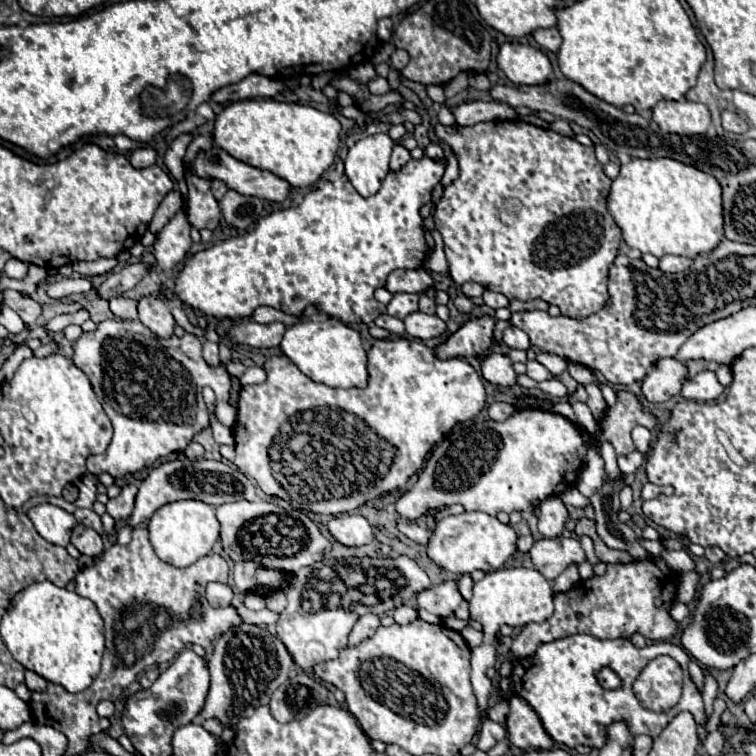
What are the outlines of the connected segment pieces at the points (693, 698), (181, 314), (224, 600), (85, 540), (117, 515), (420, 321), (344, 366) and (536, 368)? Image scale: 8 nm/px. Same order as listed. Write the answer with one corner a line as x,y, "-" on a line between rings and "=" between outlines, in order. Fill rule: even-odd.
570,635
564,639
556,639
552,643
544,643
538,647
536,655
520,659
514,665
512,683
514,683
514,691
536,709
546,731
556,743
562,743
568,747
588,745
588,747
600,749
606,745
608,727
616,721
624,721
632,735
648,735
648,737
658,737
662,729
680,711
690,711
696,723
704,725
706,723
704,703
698,687
692,683
688,675
688,661
690,661
688,653
674,643
662,641
662,643
652,643
652,645
646,645
644,649
638,649
630,643
630,639
600,641
600,639
594,639
592,635
-
658,655
674,657
684,669
682,699
676,707
672,707
666,713
654,713
644,709
638,703
636,695
632,693
632,683
636,681
640,671
646,667
648,661
652,661
-
600,667
612,667
620,675
622,687
618,691
606,691
598,685
596,671
=
182,307
173,308
172,315
176,324
181,326
185,331
193,333
197,337
204,337
204,331
201,328
196,327
189,322
189,319
=
210,583
206,587
206,599
212,607
228,607
230,601
232,601
234,593
230,589
230,585
224,585
224,583
=
76,525
72,529
72,539
70,543
82,553
82,555
88,555
88,557
98,557
102,551
104,551
104,545
102,545
102,537
90,529
90,527
84,527
84,525
=
126,485
122,487
120,495
114,499
108,499
106,511
116,519
116,521
126,521
134,509
134,497
136,497
136,485
=
422,311
408,313
404,317
404,325
406,325
406,333
416,339
432,339
446,331
446,323
440,317
426,315
=
316,317
316,321
298,321
284,333
280,349
304,375
308,375
316,383
340,389
366,387
368,357
362,345
362,337
358,331
332,317
=
528,360
526,362
526,374
536,382
550,380
553,375
536,360

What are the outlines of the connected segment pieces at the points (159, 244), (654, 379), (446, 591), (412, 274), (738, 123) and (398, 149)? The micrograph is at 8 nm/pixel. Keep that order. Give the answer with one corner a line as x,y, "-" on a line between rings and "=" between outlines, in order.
182,209
158,233
158,239
154,243
154,257
158,261
158,267
164,271
172,271
186,257
190,247
190,223
186,219
186,211
=
666,357
666,359
658,361
652,367
652,371
646,375
646,379
642,383
642,393
648,401
662,403
662,401
668,401
670,397
678,395
686,379
688,379
686,363
682,363
674,357
=
450,579
450,581
442,581
430,589
424,589
422,593
418,593
416,603
420,609
426,609
434,615
440,617
452,617
454,609
462,603
462,595
458,591
458,581
=
396,269
386,281
386,289
390,293
422,293
432,285
434,281
424,269
=
734,111
722,113
722,127
730,133
746,133
748,131
748,123
=
396,145
390,159
390,171
402,169
402,165
406,165
408,161
410,161
410,151
406,151
402,145

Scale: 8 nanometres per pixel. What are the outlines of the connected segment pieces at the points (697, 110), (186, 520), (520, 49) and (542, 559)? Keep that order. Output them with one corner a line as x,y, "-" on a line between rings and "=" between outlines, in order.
688,99
682,101
660,101
652,109
652,119
658,123
662,133
676,135
702,135
710,127
710,111
702,103
=
174,501
158,509
148,519
148,533
152,549
162,561
174,567
188,567
210,553
212,545
218,541
220,525
216,519
216,509
212,505
206,505
202,501
=
506,41
496,55
498,67
516,85
542,85
552,75
548,57
528,43
=
572,537
540,539
530,549
532,565
548,579
554,581
570,563
586,561
586,555
580,547
580,541

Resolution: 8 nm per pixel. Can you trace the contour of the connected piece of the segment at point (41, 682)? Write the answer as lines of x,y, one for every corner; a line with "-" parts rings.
26,671
26,685
28,685
30,691
46,691
48,681
34,671

